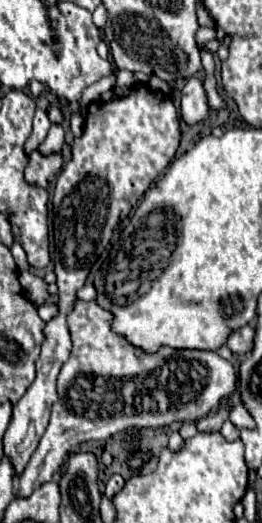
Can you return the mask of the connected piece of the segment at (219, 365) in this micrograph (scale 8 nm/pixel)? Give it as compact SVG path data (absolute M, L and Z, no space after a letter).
M78 300L68 314L72 352L58 376L58 402L52 406L50 424L24 472L18 476L18 498L30 496L40 484L50 482L60 470L70 448L88 440L104 440L126 428L158 428L172 422L196 422L236 388L234 366L206 350L142 352L110 328L110 312L98 302Z

